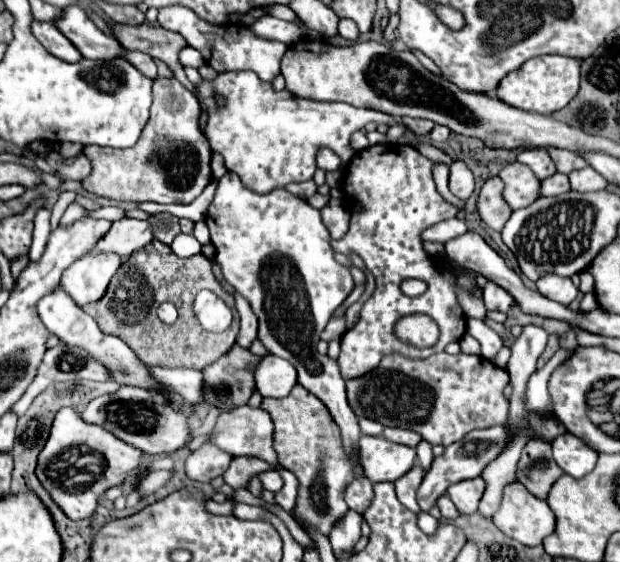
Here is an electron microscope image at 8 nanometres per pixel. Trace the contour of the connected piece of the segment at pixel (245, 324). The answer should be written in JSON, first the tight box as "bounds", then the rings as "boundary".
{"bounds":[234,293,258,349],"boundary":[[[234,293],[234,299],[236,299],[236,309],[240,313],[240,333],[236,337],[236,343],[244,349],[250,349],[250,345],[258,337],[258,319],[252,313],[250,303],[240,293]]]}

